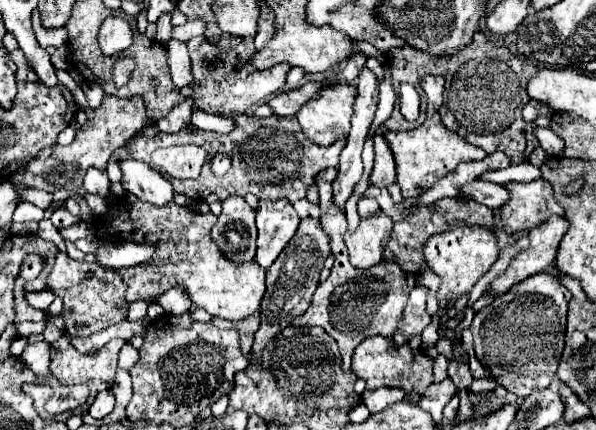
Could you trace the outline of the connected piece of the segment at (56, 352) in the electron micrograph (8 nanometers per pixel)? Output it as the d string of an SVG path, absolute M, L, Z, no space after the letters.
M65 333L59 341L51 345L49 371L63 385L85 383L85 385L91 385L93 389L95 387L109 389L115 379L117 355L123 343L125 343L123 339L113 339L95 355L81 355L77 349L71 347L69 335Z

